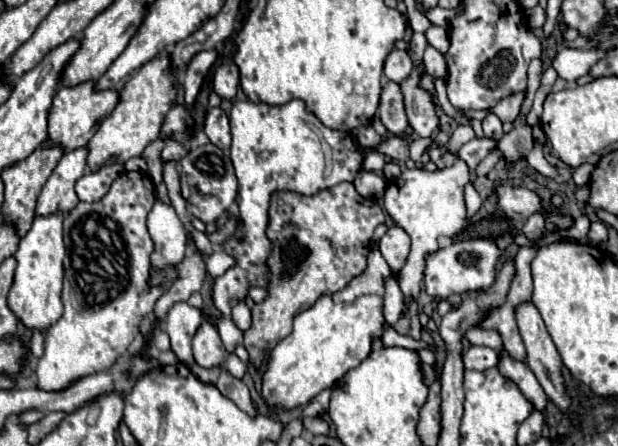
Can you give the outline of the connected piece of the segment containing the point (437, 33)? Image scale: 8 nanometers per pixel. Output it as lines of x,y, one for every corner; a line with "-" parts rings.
432,25
424,35
426,35
428,43
430,43
434,49
438,49
442,55
446,55
446,49
450,47
450,43
448,43
448,29
446,29
446,27
436,27
436,25

